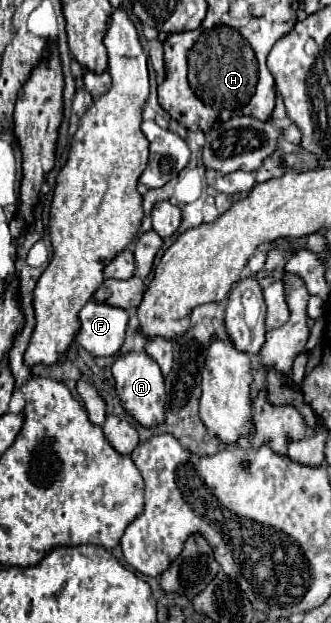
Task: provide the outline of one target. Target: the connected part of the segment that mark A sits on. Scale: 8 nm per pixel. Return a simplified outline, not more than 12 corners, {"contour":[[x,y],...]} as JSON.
{"contour":[[144,352],[112,364],[116,392],[142,426],[164,420],[164,376]]}

